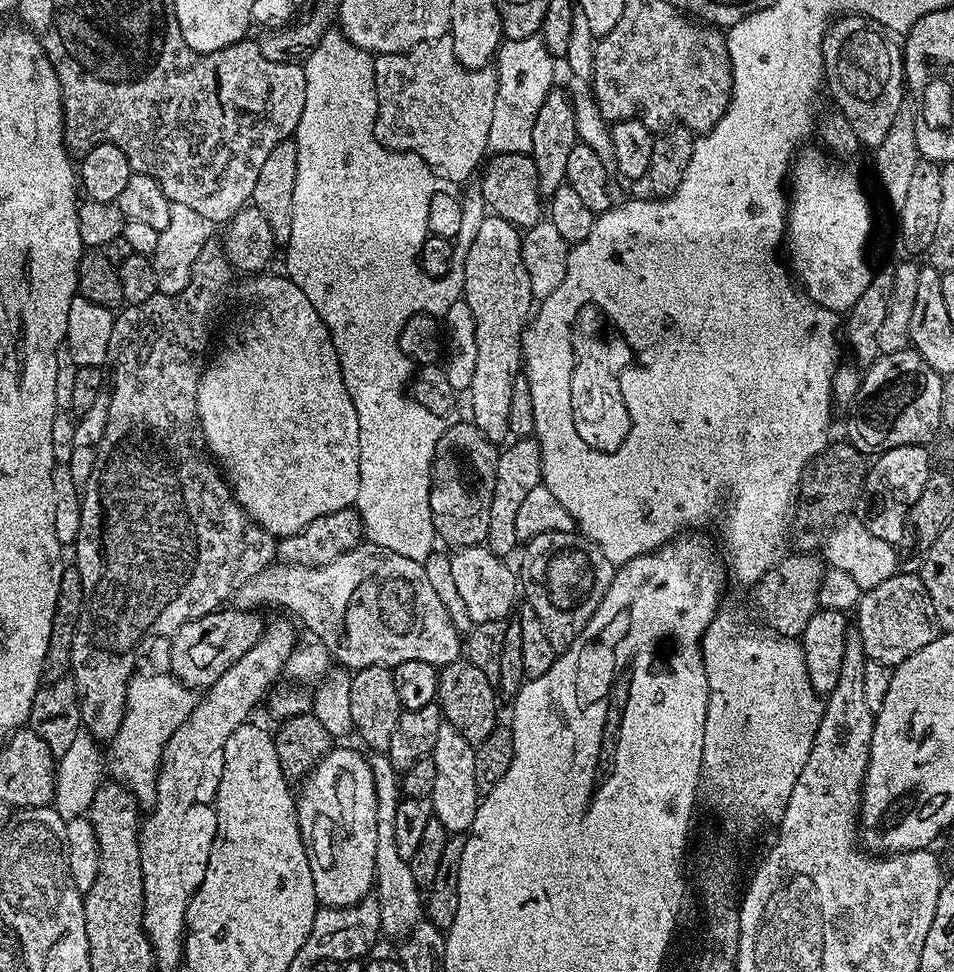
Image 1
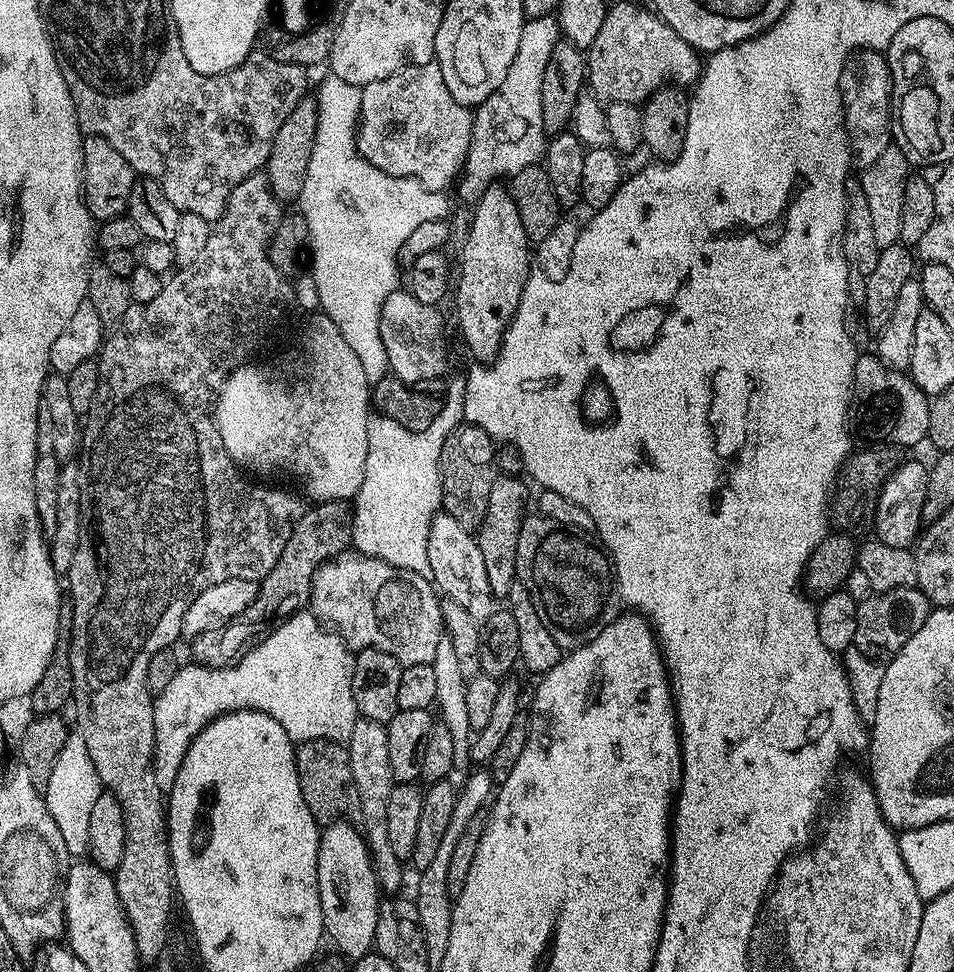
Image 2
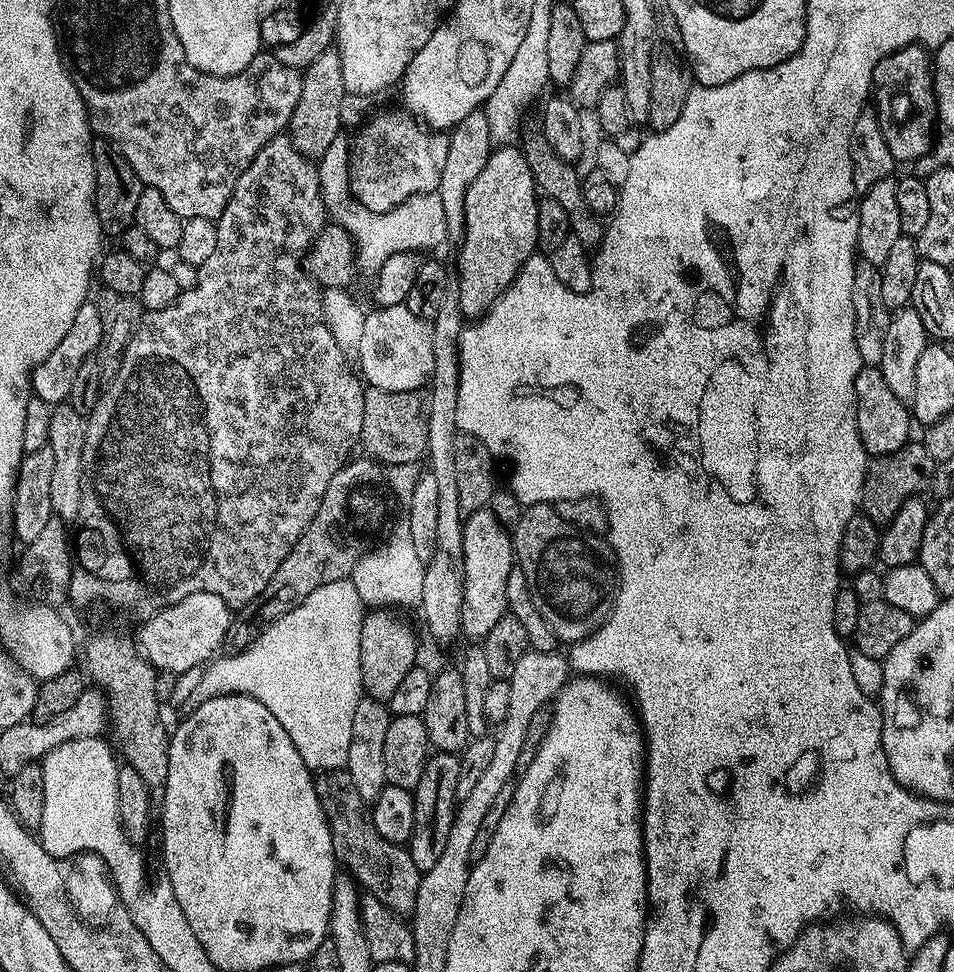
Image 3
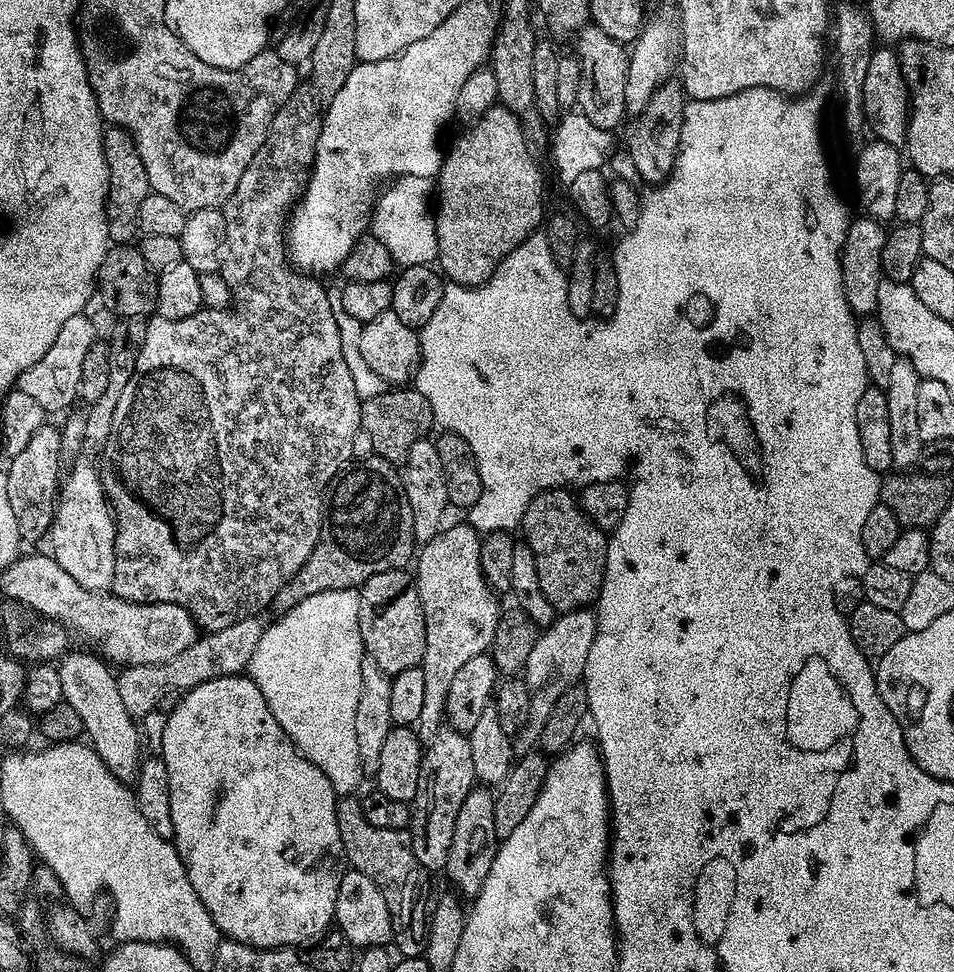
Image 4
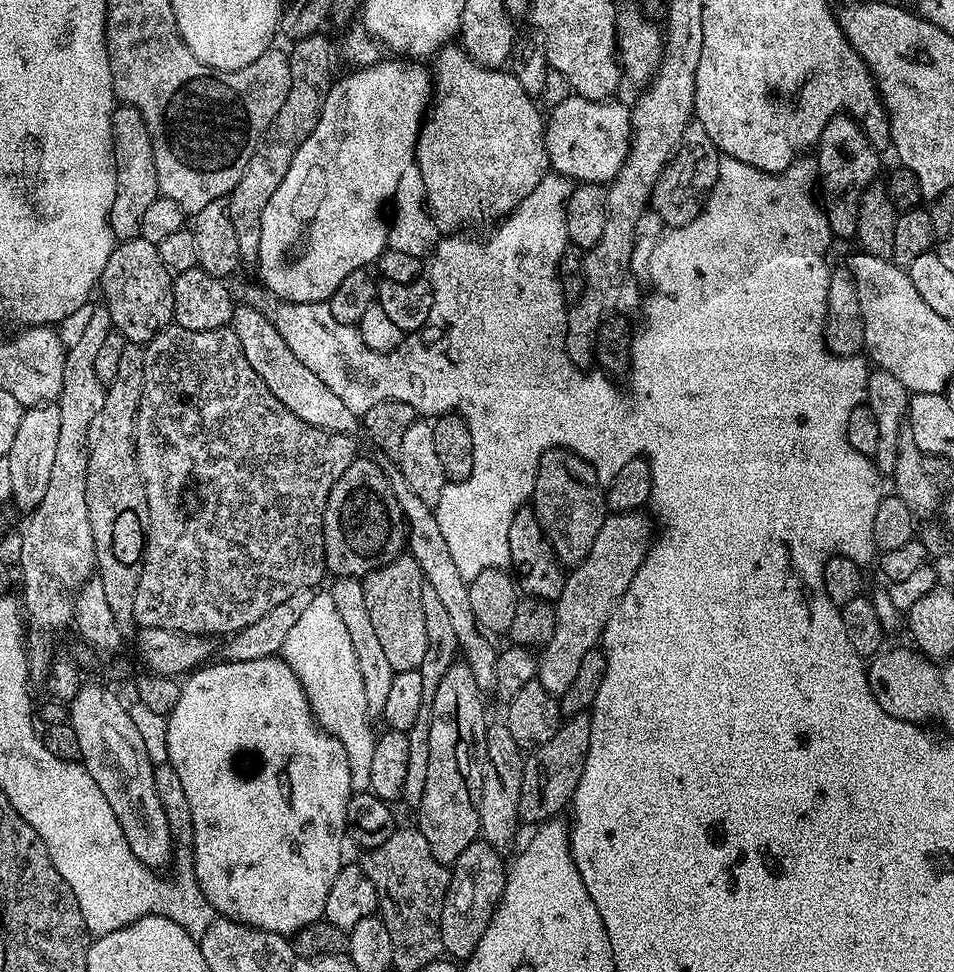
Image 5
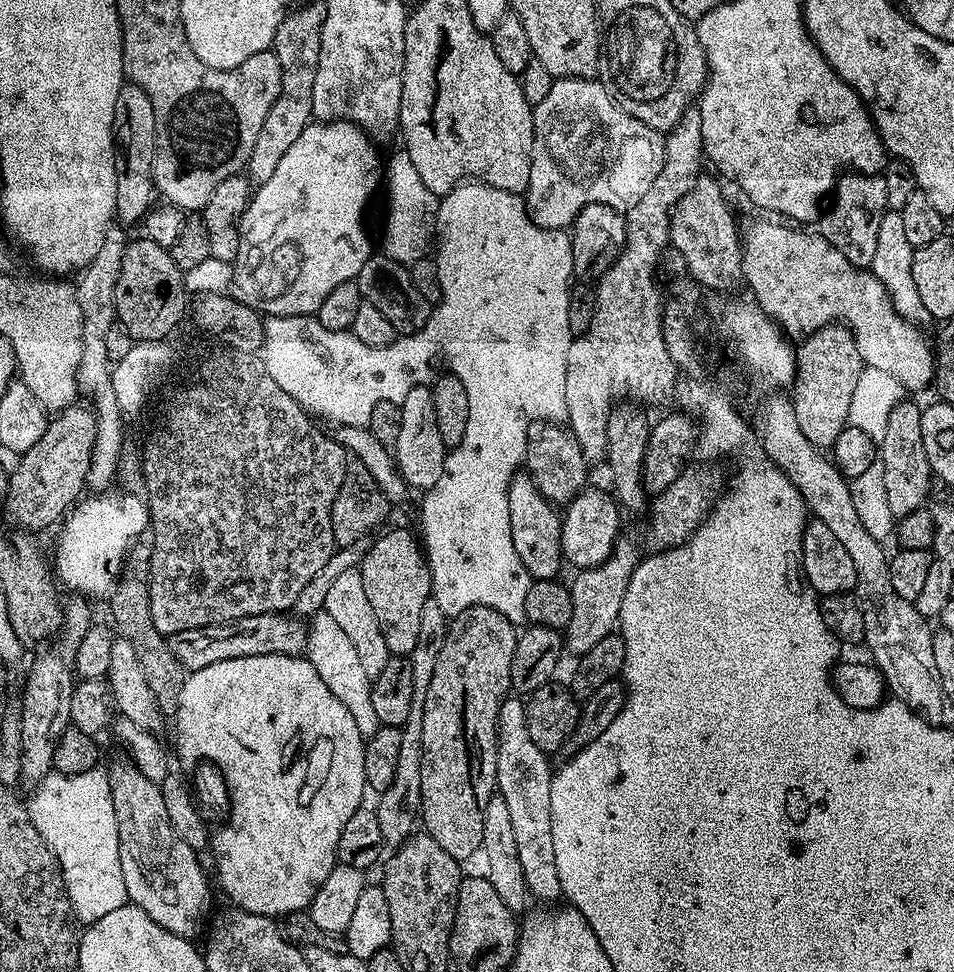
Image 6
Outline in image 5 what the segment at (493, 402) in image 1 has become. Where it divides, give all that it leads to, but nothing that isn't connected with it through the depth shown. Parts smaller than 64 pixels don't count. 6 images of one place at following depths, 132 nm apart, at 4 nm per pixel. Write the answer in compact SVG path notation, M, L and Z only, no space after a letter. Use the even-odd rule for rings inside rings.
M445 46L435 53L436 72L434 68L432 99L426 113L426 119L420 126L420 137L416 143L416 158L414 161L422 174L422 186L426 186L426 198L424 201L428 204L428 212L432 215L432 220L436 224L437 233L440 234L460 234L468 230L471 224L489 223L488 225L491 225L493 222L503 220L505 216L509 216L532 193L534 186L538 186L538 182L542 182L550 172L548 151L544 145L544 125L546 120L542 112L540 116L539 110L536 109L537 101L533 97L528 96L526 90L522 90L522 86L518 86L518 78L514 78L511 71L499 68L483 68L467 55L463 47L452 47Z

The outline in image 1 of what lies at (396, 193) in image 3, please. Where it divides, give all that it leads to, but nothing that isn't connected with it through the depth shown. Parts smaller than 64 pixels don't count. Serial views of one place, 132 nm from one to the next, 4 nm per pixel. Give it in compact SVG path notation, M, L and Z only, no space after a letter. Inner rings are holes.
M451 35L414 46L409 52L377 55L375 61L377 140L386 148L422 157L441 181L460 184L472 175L473 179L485 159L484 152L489 151L490 121L494 115L494 98L498 94L495 67L463 68L456 60Z

